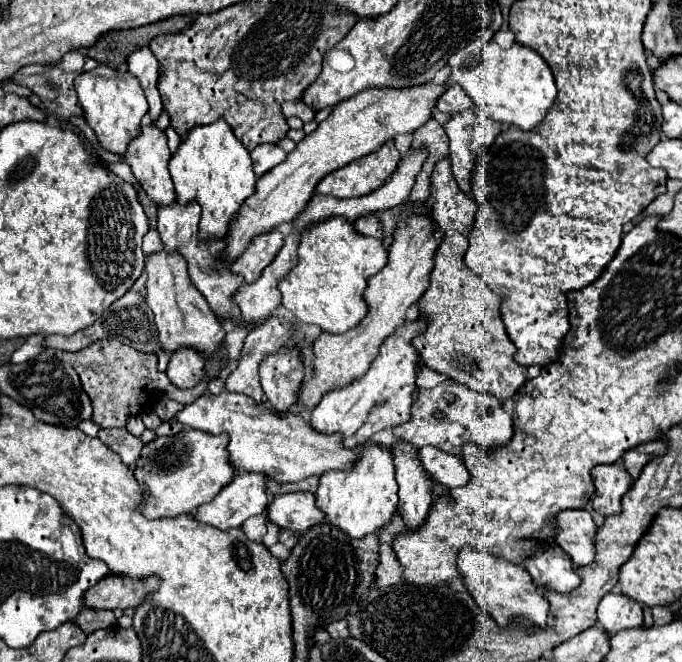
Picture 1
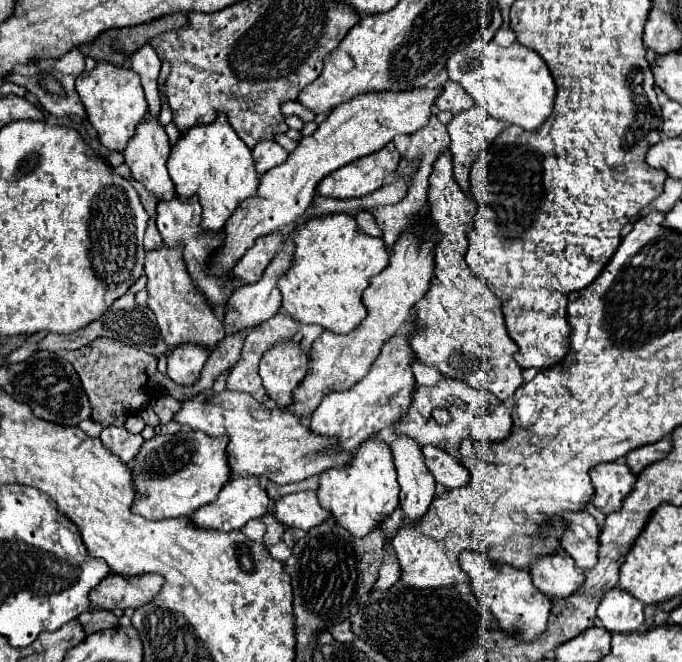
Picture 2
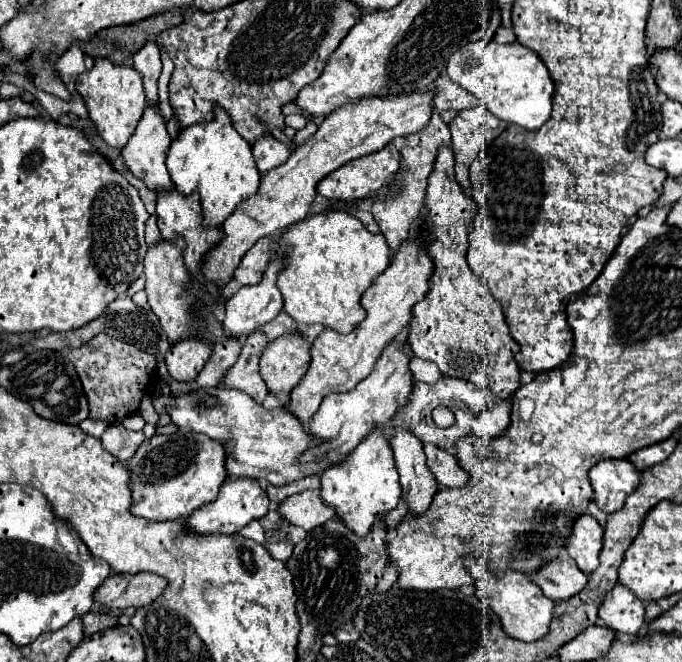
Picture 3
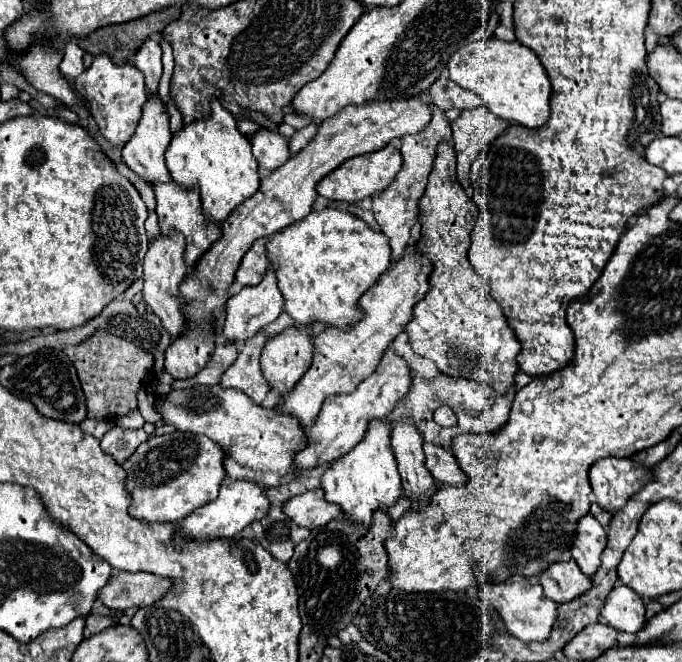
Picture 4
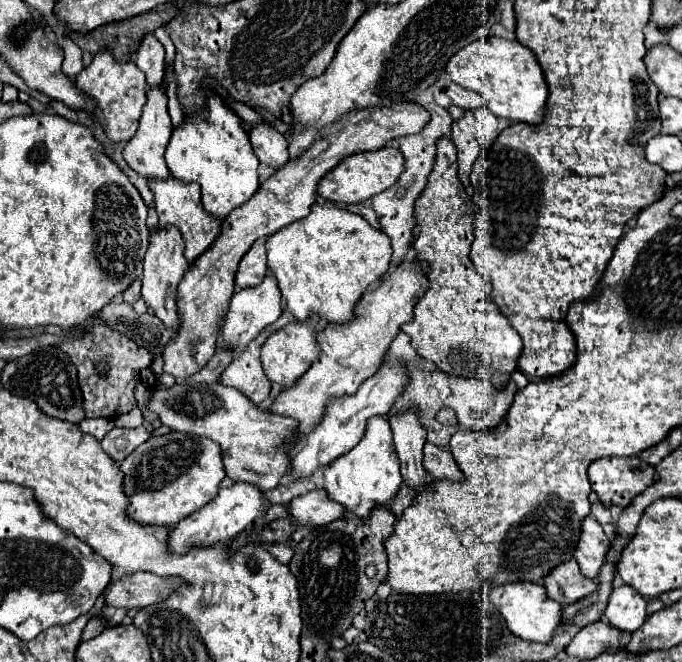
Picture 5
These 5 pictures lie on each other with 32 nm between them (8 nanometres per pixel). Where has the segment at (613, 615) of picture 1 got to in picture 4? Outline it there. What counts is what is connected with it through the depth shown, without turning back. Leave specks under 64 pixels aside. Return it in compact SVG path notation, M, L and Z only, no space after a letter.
M618 586L614 588L604 602L604 608L600 610L600 616L606 620L608 626L620 630L620 632L630 632L636 634L638 630L644 628L644 618L646 606L640 596L636 596L634 590L628 586Z

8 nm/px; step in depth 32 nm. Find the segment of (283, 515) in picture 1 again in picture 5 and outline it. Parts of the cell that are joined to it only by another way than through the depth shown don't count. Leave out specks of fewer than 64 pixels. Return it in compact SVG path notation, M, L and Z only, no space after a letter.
M316 488L302 496L296 496L286 506L286 510L300 526L324 526L346 514L346 510L340 508L340 504L328 500L324 488Z

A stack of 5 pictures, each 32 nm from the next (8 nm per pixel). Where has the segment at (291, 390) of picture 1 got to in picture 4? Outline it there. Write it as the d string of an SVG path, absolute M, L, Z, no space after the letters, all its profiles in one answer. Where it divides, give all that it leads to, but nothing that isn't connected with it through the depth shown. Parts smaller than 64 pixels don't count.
M286 328L282 334L270 338L262 350L262 358L260 358L260 366L262 366L262 374L266 378L266 382L270 384L270 388L278 390L280 396L284 396L286 392L290 392L296 382L304 376L304 372L310 368L312 364L312 338L308 334L306 328Z

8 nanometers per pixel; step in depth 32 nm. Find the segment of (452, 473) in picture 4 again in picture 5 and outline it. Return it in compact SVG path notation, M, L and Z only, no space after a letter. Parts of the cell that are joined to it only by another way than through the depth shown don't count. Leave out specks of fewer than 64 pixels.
M430 442L424 444L424 468L436 480L450 480L450 482L462 482L464 480L452 454L448 450L442 450L436 444L430 444Z

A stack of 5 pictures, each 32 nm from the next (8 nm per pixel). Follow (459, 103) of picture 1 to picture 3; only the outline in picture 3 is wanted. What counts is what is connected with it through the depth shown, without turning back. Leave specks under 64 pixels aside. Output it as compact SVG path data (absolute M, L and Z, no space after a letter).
M450 78L436 80L434 92L436 92L434 106L438 110L456 110L456 112L460 112L460 110L478 106L476 96L470 96L470 92L466 92L464 88L454 84Z

